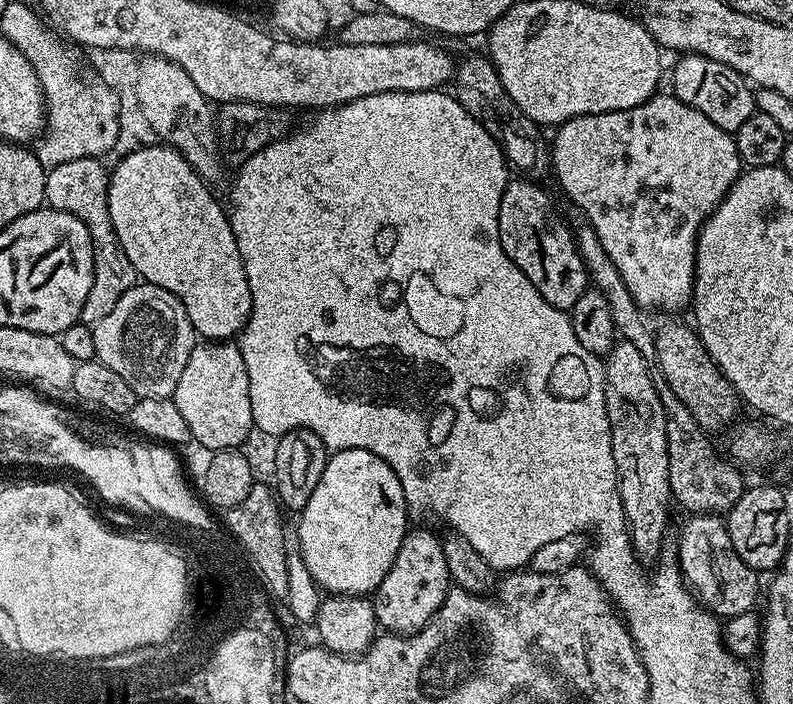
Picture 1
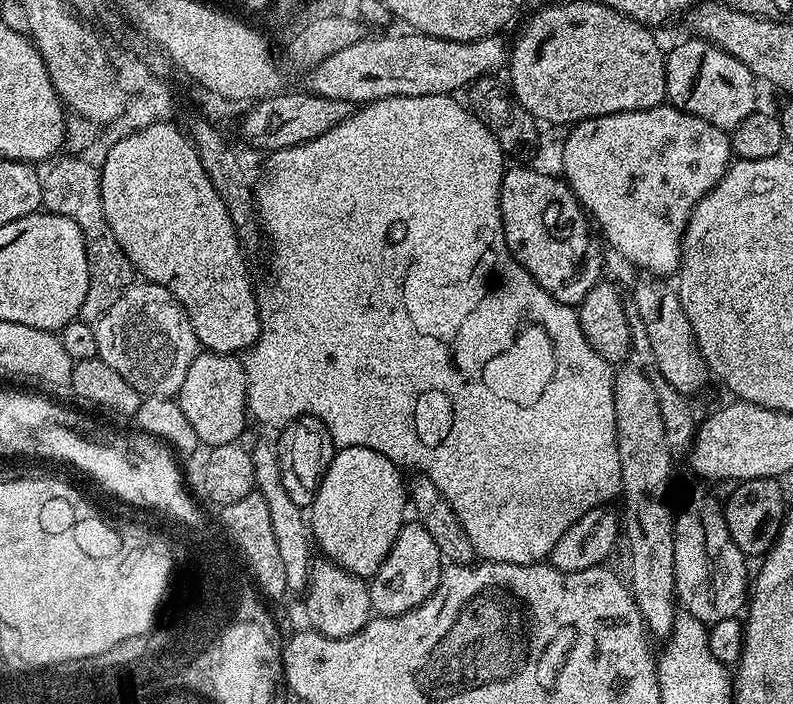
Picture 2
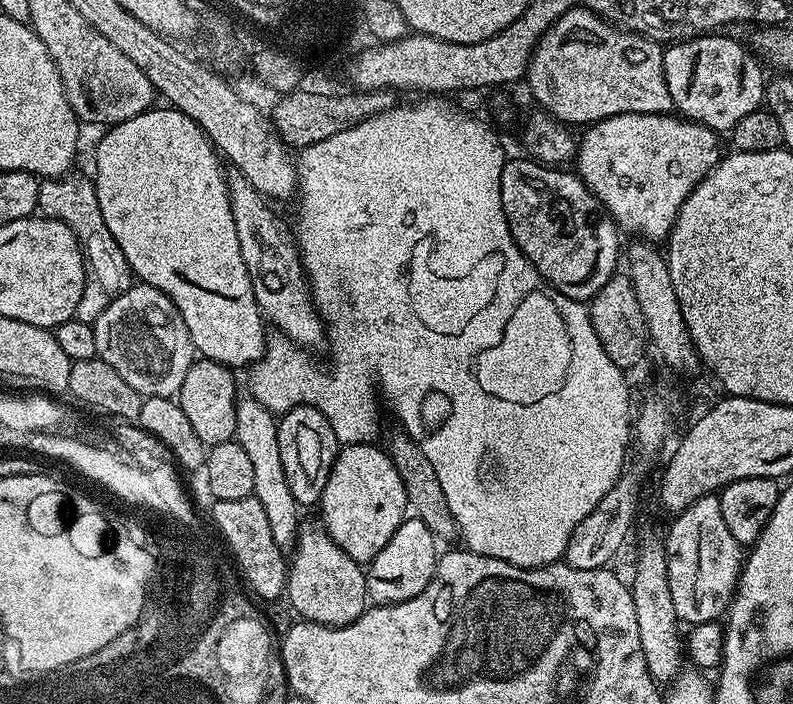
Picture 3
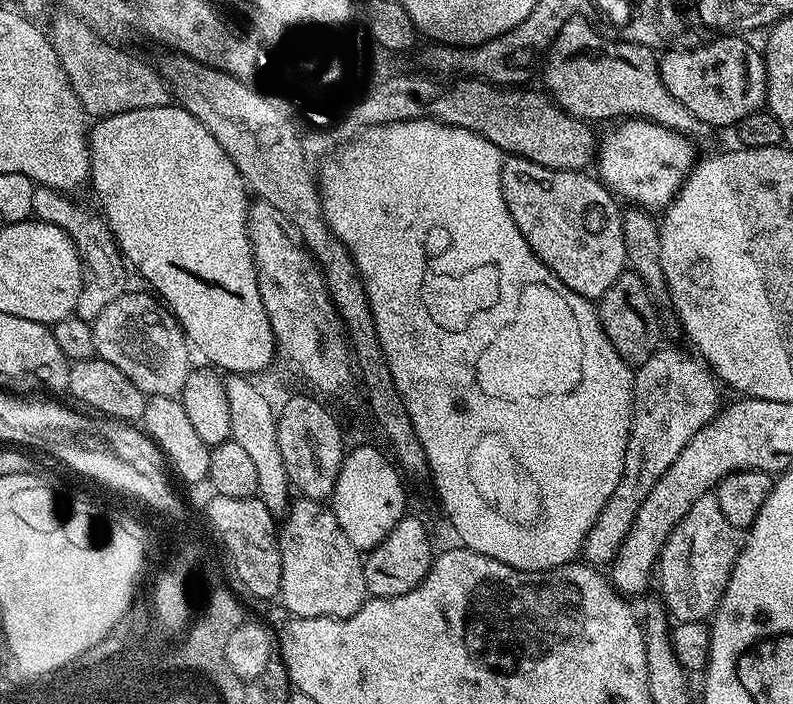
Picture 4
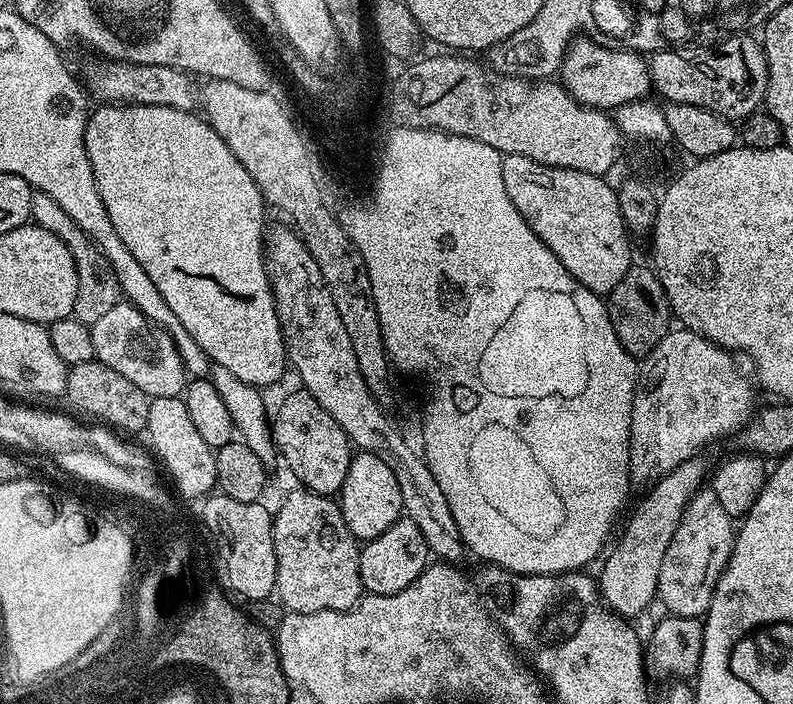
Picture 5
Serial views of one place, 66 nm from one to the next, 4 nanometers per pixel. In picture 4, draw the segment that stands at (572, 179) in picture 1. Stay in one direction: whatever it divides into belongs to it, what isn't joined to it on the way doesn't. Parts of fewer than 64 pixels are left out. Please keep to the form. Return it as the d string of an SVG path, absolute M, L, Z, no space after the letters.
M628 118L623 122L617 123L613 128L616 129L605 140L603 137L598 144L594 168L597 168L595 171L598 173L600 183L605 184L608 187L608 191L621 201L628 200L624 202L629 205L649 210L667 208L673 198L680 192L684 179L692 173L693 168L698 163L698 157L696 157L697 145L689 140L688 137L678 134L661 124L655 124L653 120Z

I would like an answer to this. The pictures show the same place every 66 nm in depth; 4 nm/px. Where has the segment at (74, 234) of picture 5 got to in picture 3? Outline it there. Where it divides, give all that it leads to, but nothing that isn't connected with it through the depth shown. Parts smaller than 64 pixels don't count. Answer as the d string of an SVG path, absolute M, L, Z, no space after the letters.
M72 175L41 179L36 206L49 220L61 220L80 243L80 250L84 253L84 289L82 298L78 298L75 319L95 325L97 318L106 311L106 306L132 287L134 277L131 266L126 262L126 254L122 254L122 246L114 242L110 226L106 226L106 218L102 218L102 206L98 206L93 177Z

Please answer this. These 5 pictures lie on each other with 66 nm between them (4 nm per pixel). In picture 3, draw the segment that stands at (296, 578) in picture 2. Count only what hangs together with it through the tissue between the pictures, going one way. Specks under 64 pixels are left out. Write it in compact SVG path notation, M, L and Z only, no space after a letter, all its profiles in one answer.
M251 396L241 397L236 403L234 439L249 455L254 471L254 492L262 504L262 510L269 519L270 532L274 542L283 553L289 553L296 545L296 538L302 523L300 505L290 491L278 449L277 419L275 415Z

